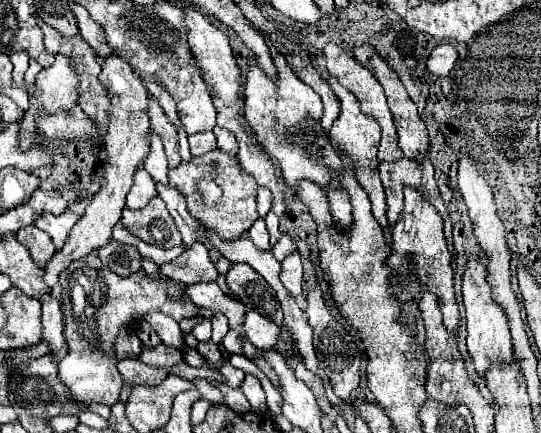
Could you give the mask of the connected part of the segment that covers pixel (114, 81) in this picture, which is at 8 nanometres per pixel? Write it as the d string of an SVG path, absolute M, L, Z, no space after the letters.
M110 54L108 58L104 58L100 62L102 72L100 72L100 82L104 84L104 88L110 94L110 108L108 108L108 132L104 136L104 148L106 148L106 156L108 162L104 166L104 186L100 188L100 192L96 192L90 200L90 204L86 206L86 212L82 214L82 218L76 222L76 226L72 228L68 242L64 244L62 250L58 250L54 254L54 258L46 264L46 274L44 274L44 282L48 286L54 286L58 282L58 274L72 262L72 260L80 260L86 254L90 254L92 250L96 250L98 246L108 244L110 236L112 236L112 228L114 224L120 220L122 210L126 206L126 194L132 186L132 176L136 172L136 168L142 164L142 160L148 154L148 130L150 130L150 120L148 120L148 92L142 84L142 80L132 72L132 68L128 66L128 62L124 62L118 54Z

